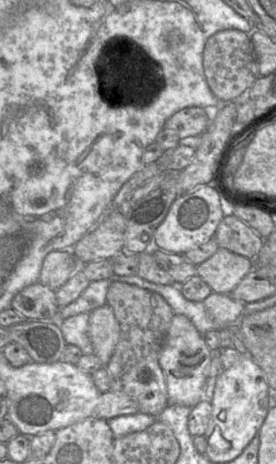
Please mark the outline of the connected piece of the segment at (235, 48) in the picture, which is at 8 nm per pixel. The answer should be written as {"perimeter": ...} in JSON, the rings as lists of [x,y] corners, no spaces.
{"perimeter":[[[227,29],[212,35],[204,47],[203,68],[206,82],[218,99],[223,102],[242,99],[260,77],[250,34]]]}

